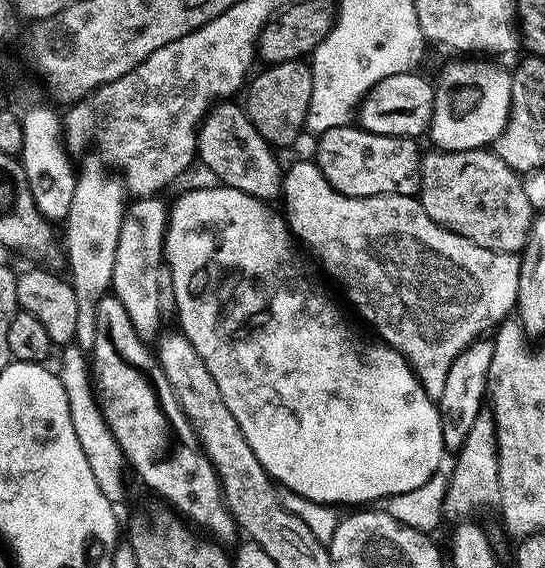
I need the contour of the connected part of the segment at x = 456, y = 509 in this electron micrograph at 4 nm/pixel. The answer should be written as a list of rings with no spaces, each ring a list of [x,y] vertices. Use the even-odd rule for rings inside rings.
[[[483,408],[472,423],[468,440],[453,455],[454,475],[450,474],[446,484],[446,495],[443,498],[442,513],[447,519],[466,520],[470,514],[497,507],[500,480],[498,479],[498,441],[494,428],[494,416],[489,409]]]

